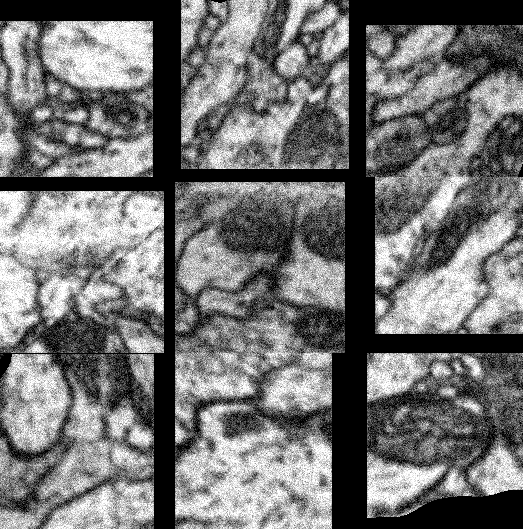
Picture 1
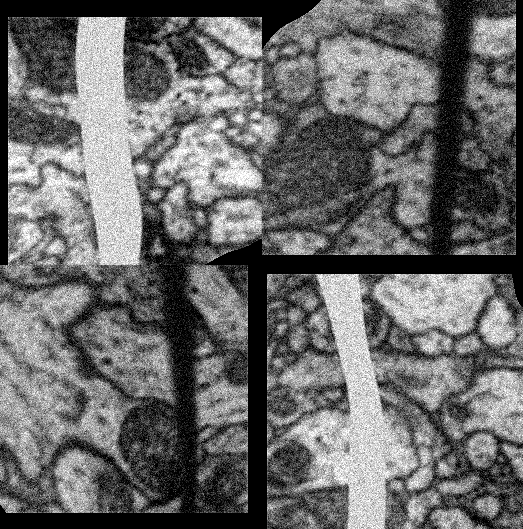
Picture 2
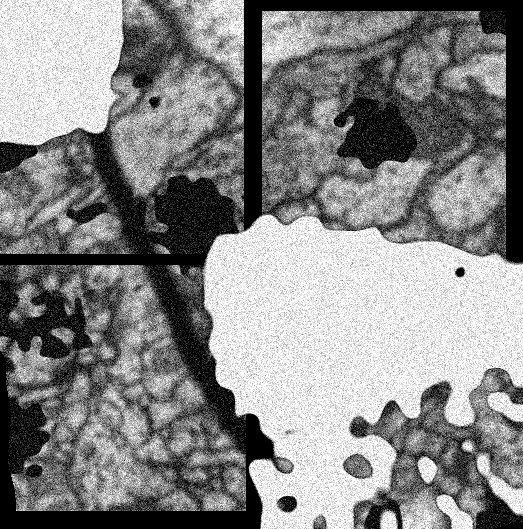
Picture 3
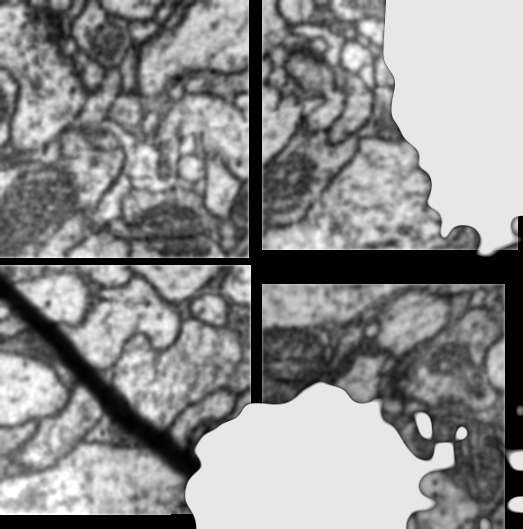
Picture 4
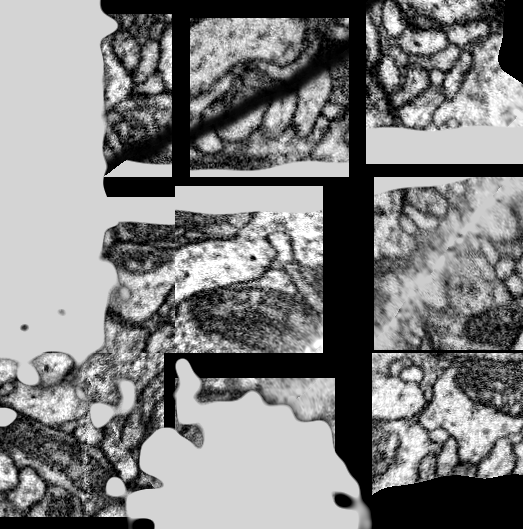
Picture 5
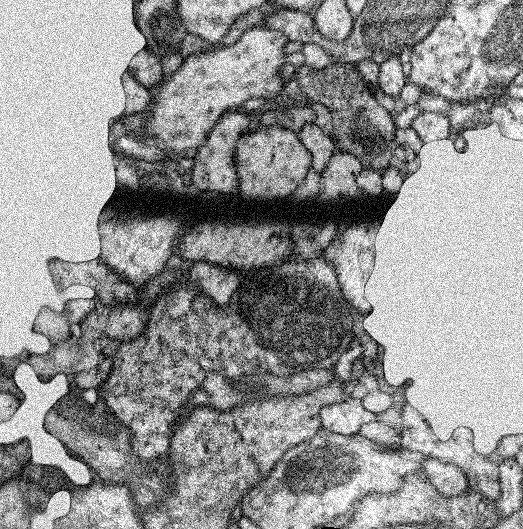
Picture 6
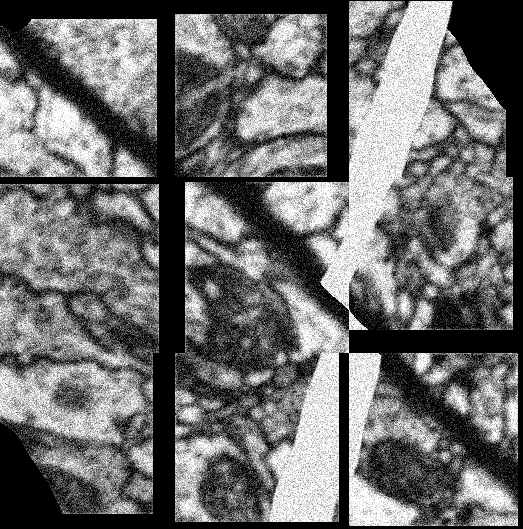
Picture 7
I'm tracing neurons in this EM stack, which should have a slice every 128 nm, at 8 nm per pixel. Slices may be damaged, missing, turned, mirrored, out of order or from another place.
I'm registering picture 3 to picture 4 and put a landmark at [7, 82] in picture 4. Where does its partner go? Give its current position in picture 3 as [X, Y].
[504, 432]

